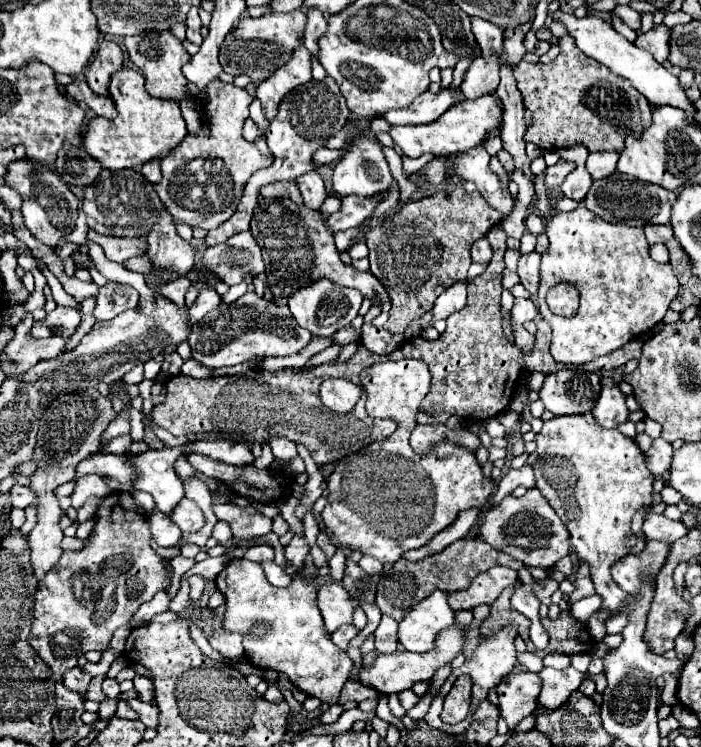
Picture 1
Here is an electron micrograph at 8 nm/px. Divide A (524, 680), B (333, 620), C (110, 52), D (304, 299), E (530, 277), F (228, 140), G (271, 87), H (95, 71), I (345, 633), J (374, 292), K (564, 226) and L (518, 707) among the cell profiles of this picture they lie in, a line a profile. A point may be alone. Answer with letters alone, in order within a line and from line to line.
A L
B
C H
D
E
F
G
I
J
K

